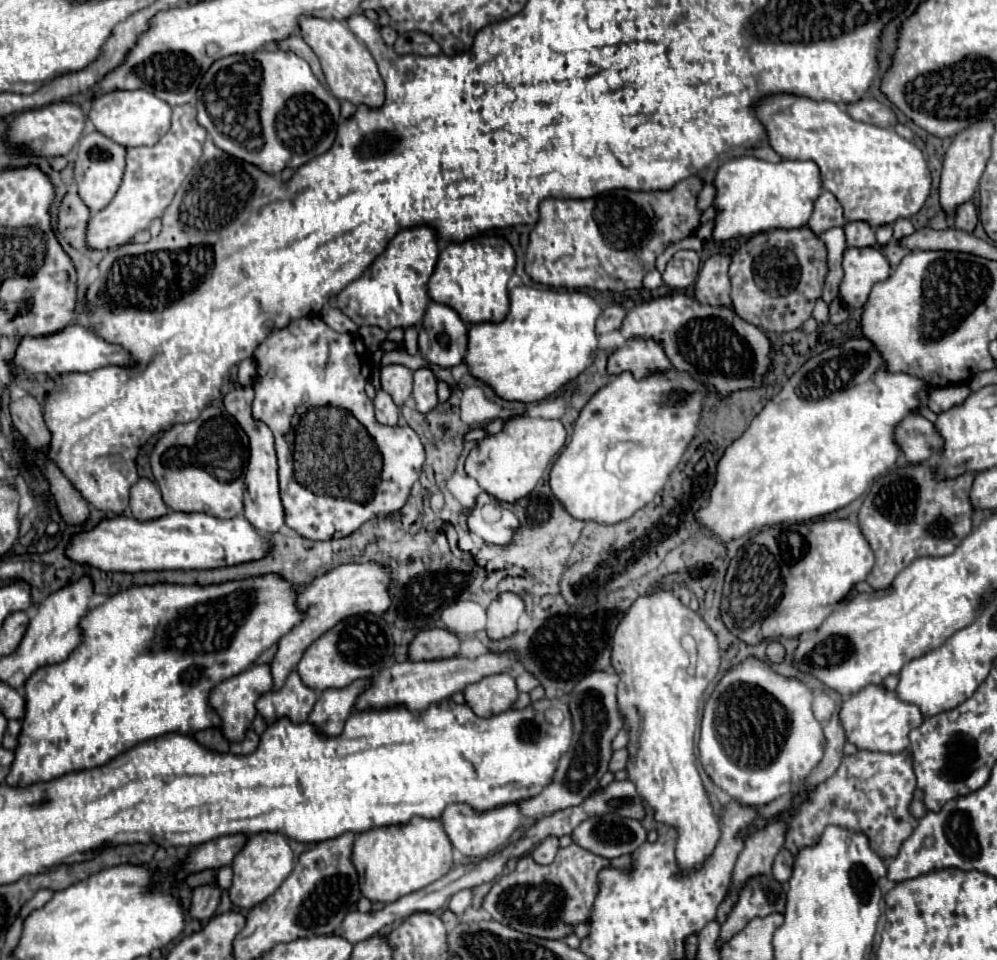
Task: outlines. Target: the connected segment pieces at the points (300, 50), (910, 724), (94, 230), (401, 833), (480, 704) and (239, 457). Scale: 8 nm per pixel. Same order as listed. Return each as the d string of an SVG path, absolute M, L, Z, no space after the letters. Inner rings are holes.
M288 35L286 39L278 41L276 45L278 45L278 49L282 49L282 51L294 51L294 53L296 53L296 55L300 55L302 59L306 59L306 61L310 63L310 67L312 67L314 75L324 83L324 75L322 75L322 69L320 69L318 57L314 55L314 51L306 45L306 41L304 41L302 37L298 37L298 35Z
M870 685L842 703L840 721L846 729L848 741L854 743L858 749L900 753L900 751L908 749L908 745L910 745L908 733L924 721L924 715L918 705L904 703L902 699L898 699L896 691L890 691L884 685Z
M192 105L174 107L172 127L156 145L128 149L126 171L118 193L114 195L108 207L98 213L92 213L90 223L86 223L86 247L118 249L120 245L130 243L140 229L146 229L152 219L162 217L176 189L198 163L204 141L206 129L196 121L196 109Z
M410 819L398 827L374 827L356 837L352 861L358 871L358 883L364 897L374 903L392 903L410 895L440 877L452 867L452 843L440 819Z
M500 673L472 683L464 689L464 697L478 717L490 717L508 711L518 699L518 689L512 675Z
M210 405L198 419L168 429L158 439L150 455L150 465L162 499L172 511L208 513L218 519L232 519L244 509L242 493L248 455L250 449L244 429L224 409Z

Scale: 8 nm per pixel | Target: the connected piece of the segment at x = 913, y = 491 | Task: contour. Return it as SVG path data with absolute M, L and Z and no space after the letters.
M900 465L874 481L858 513L858 523L876 555L876 565L866 577L872 589L890 587L892 579L918 557L948 555L958 547L972 531L972 481L974 473L938 481L936 467L930 465Z

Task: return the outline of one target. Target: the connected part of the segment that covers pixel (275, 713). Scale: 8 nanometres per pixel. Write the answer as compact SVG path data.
M292 671L284 683L282 689L278 691L268 691L264 693L256 709L268 723L280 717L290 717L294 723L304 723L316 703L318 695L314 689L306 687L296 671Z

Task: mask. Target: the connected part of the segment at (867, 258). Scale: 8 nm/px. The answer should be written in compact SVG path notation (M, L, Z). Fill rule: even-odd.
M848 247L842 259L842 269L840 297L848 307L864 307L870 289L890 275L888 259L876 247Z

